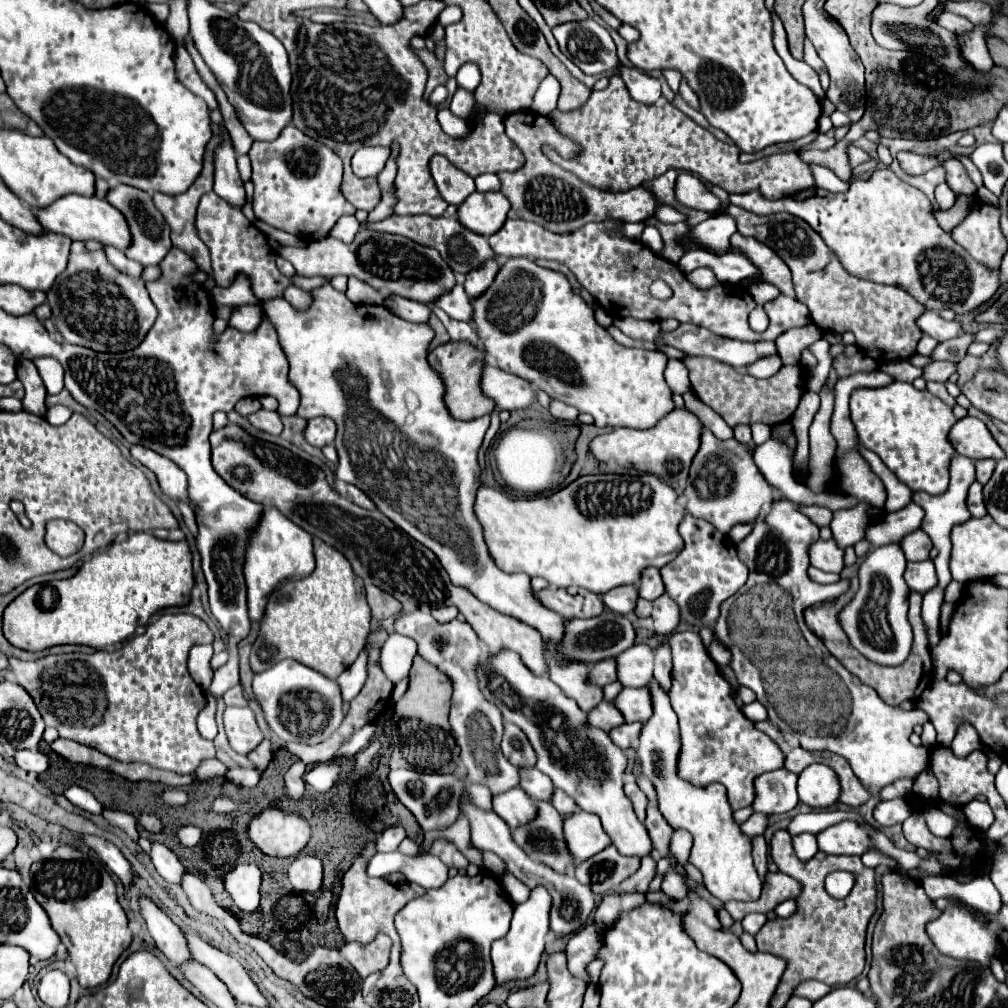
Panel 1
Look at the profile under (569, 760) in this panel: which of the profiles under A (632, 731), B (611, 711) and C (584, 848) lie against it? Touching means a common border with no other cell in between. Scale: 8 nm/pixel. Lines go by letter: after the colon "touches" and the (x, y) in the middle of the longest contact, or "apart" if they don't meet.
A: touches (615, 742)
B: touches (595, 726)
C: touches (601, 822)

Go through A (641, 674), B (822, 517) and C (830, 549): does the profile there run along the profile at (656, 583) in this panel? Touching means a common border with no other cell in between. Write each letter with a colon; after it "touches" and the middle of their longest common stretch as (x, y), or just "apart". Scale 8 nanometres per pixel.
A: apart
B: apart
C: apart

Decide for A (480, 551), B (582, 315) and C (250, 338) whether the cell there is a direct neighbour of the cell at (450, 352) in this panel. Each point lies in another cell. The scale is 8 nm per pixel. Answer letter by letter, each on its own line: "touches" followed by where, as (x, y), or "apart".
A: touches (444, 394)
B: touches (485, 353)
C: apart

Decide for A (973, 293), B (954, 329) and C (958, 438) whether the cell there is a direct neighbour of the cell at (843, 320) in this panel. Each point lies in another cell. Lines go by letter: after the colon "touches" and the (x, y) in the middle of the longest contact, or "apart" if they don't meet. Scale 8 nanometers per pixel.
A: touches (832, 250)
B: touches (918, 323)
C: apart

